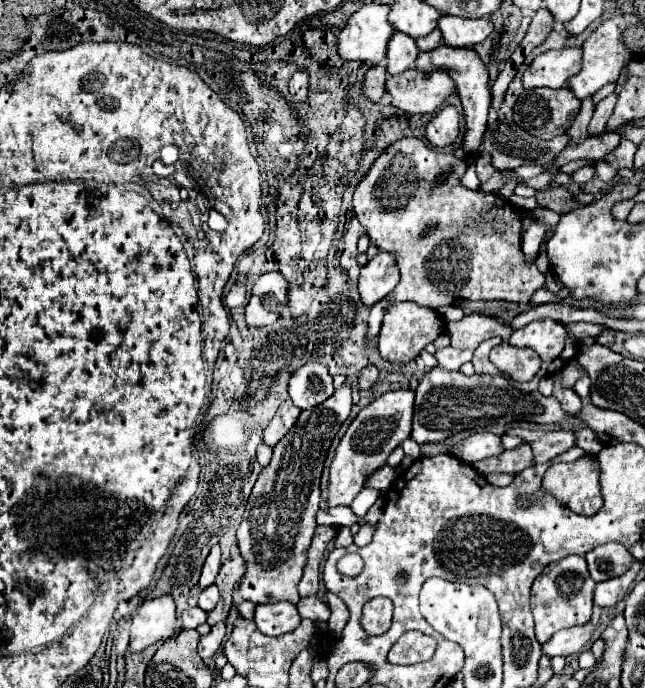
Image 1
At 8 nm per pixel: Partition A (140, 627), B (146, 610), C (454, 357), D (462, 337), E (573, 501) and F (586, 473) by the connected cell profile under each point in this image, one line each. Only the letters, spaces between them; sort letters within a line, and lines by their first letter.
A B
C
D
E F

